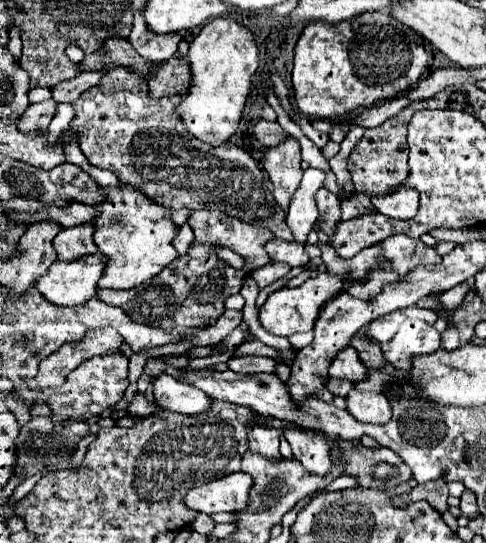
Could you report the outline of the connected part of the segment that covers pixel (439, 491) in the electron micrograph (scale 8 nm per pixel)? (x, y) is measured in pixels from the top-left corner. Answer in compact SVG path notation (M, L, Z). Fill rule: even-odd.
M426 482L426 484L420 484L420 486L412 488L412 492L408 496L396 496L392 500L394 500L394 504L402 504L402 506L408 500L410 502L414 502L414 500L426 500L438 512L446 512L448 510L446 498L448 498L448 486L444 482Z

